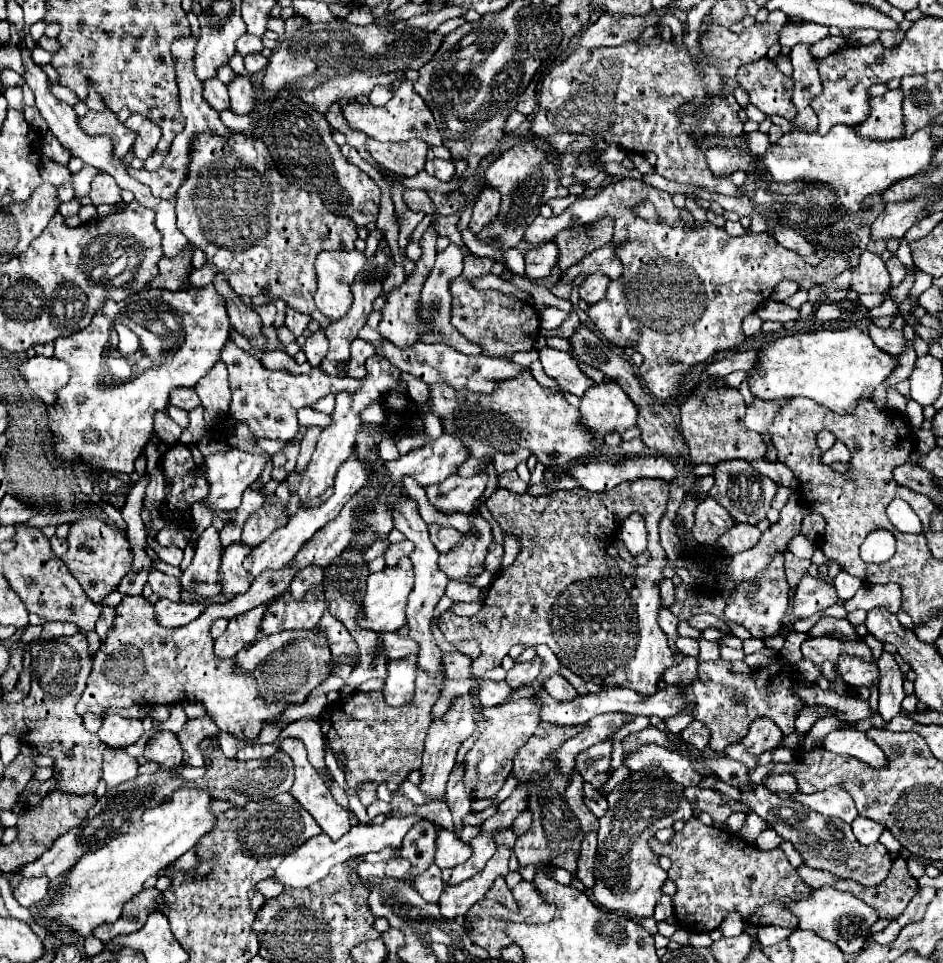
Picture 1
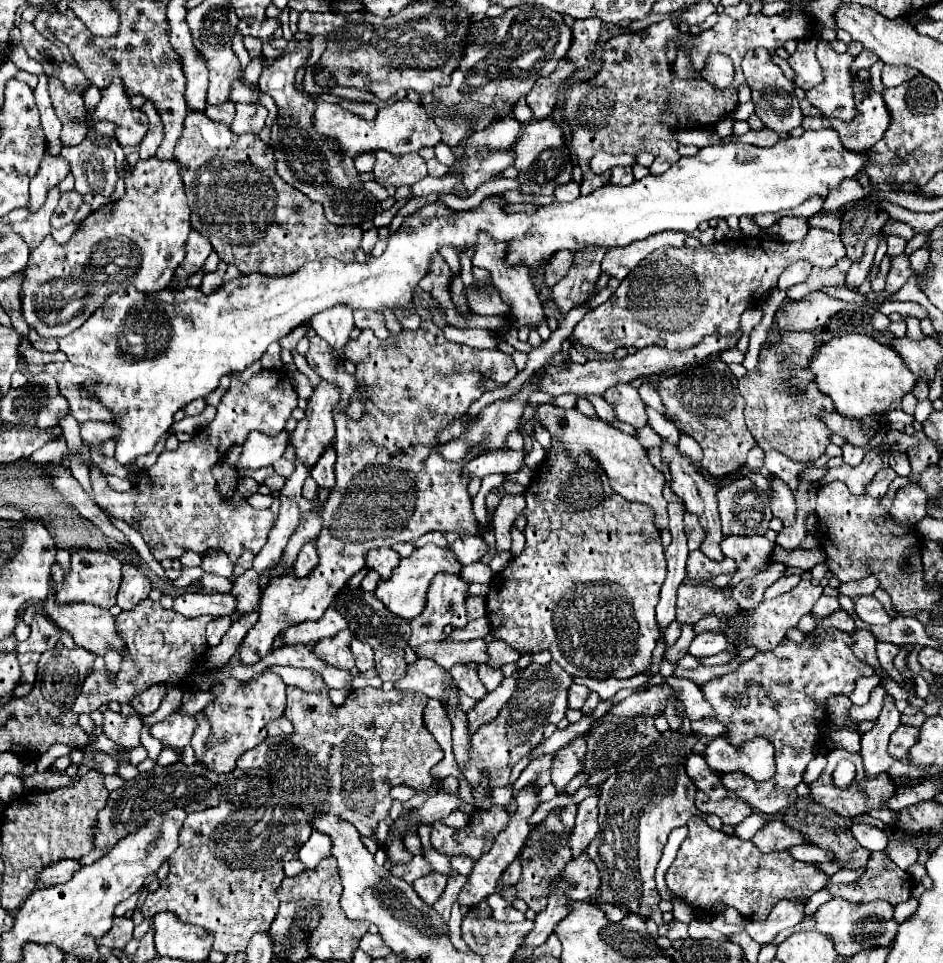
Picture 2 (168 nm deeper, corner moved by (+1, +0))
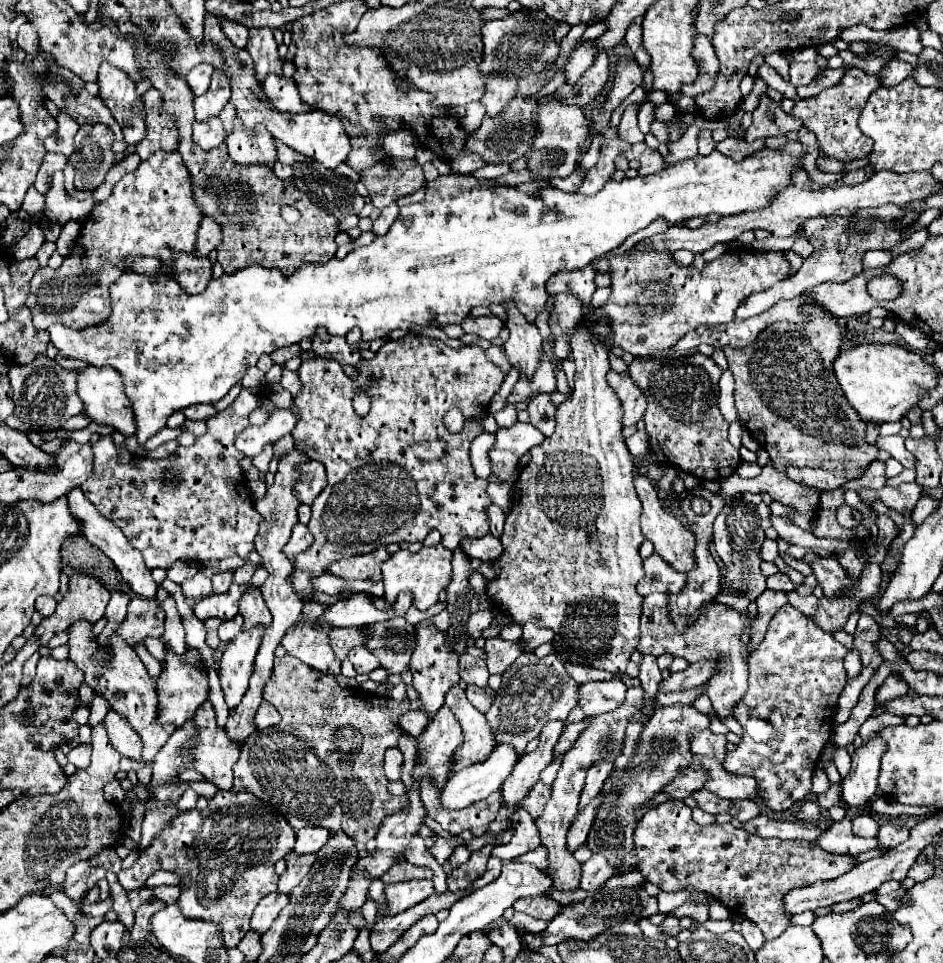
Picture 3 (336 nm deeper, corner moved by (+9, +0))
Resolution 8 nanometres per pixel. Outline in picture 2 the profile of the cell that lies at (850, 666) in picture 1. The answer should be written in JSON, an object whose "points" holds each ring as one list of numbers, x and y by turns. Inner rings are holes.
{"points":[[831,627,817,649,811,649,809,635,801,645,783,639,775,649,757,653,739,663,735,671,701,683,699,689,705,701,715,709,715,719,725,725,725,739,729,743,741,745,743,741,761,735,773,741,777,751,777,777,755,783,743,773,727,773,723,775,727,791,761,813,779,813,789,807,797,797,795,787,803,779,807,763,815,757,813,747,825,729,825,715,817,713,825,713,827,697,837,693,849,695,855,689,855,679,871,673,875,671,853,655,851,637,845,635,845,631]]}

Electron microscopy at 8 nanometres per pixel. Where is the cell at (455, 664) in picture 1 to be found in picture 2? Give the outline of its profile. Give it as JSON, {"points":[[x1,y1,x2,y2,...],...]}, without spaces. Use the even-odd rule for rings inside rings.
{"points":[[465,663,453,665,449,669,449,673,451,673,451,677,453,677,453,681,455,681,455,685,459,687,461,693,465,693,465,695,469,695,473,699,483,699,487,695,483,683,477,677,477,671,469,669]]}

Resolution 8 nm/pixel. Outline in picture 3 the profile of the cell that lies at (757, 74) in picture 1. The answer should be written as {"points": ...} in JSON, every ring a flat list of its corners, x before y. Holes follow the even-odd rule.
{"points":[[763,95,759,107,753,111,753,123,745,133,745,141,753,143,757,139,781,137,781,135,787,135,789,131,799,131,801,127,803,127,801,121,787,115,779,103]]}

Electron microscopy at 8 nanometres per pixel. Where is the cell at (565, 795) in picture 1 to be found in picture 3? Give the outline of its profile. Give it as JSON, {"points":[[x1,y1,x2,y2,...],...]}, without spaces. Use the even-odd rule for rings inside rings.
{"points":[[537,895,537,897,527,897,527,899,519,899,517,903,513,903,513,909,515,911,521,911,521,913,527,913,535,919,543,919,543,921,551,921,553,915,559,913,559,903,547,899,545,895]]}

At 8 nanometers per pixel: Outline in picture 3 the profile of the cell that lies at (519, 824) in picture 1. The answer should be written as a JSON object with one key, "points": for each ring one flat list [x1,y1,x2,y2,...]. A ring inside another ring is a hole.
{"points":[[560,755,552,760,549,766,540,774,540,779,546,785,552,785,557,776,558,769,560,768,564,755]]}

